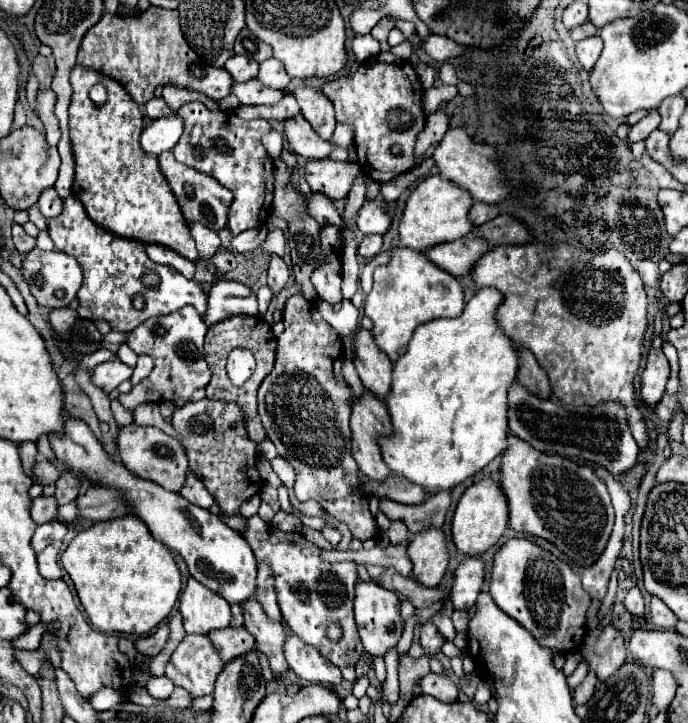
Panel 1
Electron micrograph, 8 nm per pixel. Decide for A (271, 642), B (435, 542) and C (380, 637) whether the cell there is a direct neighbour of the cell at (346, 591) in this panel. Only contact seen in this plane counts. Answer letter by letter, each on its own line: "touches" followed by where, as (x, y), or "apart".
A: touches (286, 626)
B: apart
C: touches (354, 617)

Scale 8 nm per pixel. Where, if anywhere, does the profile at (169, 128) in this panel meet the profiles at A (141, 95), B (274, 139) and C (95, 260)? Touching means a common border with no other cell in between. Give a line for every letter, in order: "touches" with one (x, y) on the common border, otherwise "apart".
A: apart
B: apart
C: apart

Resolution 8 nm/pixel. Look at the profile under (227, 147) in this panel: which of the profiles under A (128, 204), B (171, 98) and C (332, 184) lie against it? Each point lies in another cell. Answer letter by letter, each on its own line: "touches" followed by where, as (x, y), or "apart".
A: apart
B: touches (200, 102)
C: apart

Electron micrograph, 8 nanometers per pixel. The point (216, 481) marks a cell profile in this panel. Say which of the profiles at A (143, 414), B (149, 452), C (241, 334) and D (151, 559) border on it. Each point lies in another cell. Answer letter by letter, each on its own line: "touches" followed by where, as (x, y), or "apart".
A: touches (173, 428)
B: touches (184, 452)
C: touches (242, 415)
D: apart

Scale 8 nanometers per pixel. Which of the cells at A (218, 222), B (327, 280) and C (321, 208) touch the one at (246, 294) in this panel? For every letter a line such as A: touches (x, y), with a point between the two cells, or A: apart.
A: apart
B: apart
C: apart

